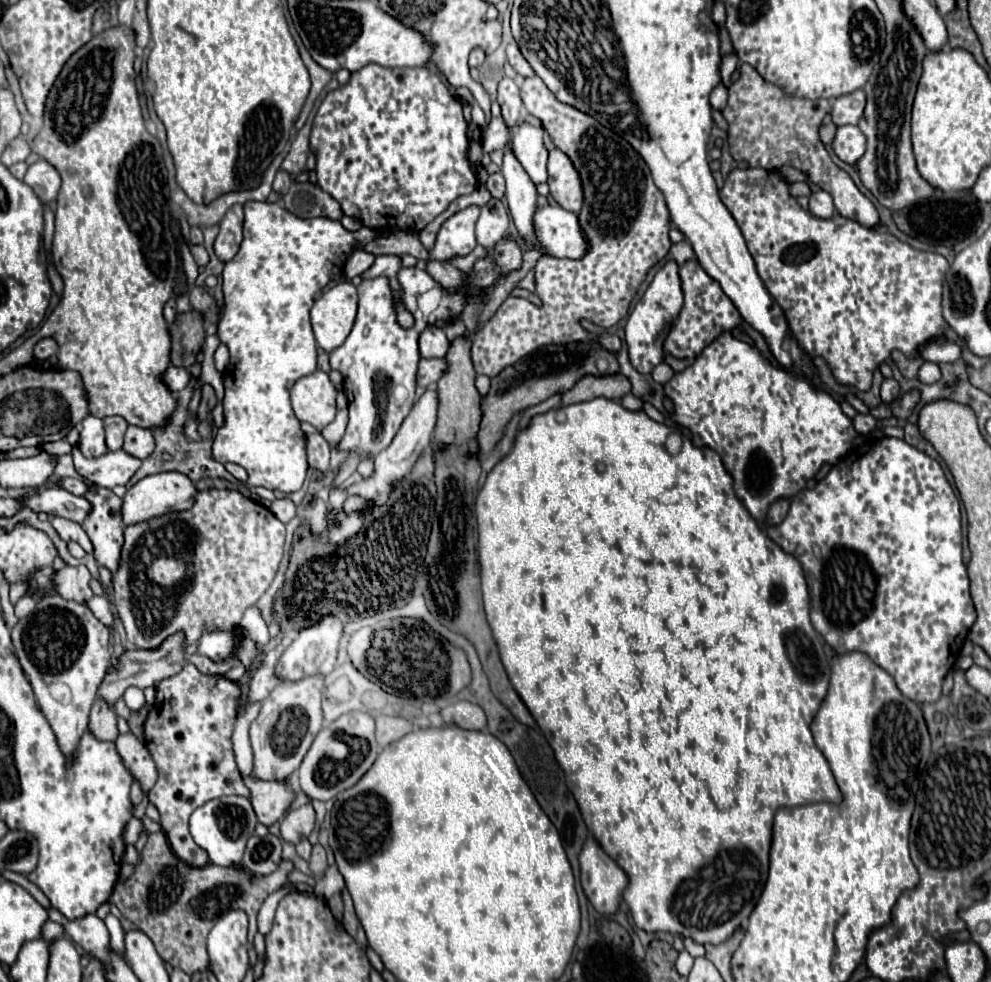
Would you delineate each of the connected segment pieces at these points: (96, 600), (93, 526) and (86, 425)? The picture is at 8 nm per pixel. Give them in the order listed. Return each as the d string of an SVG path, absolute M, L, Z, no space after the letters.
M92 596L88 600L88 608L92 610L92 614L102 620L106 626L112 626L112 610L110 610L110 602L104 596Z
M90 486L86 500L92 502L92 512L82 522L82 528L92 540L96 562L114 574L124 544L122 498L108 488Z
M86 416L82 420L78 448L86 458L98 458L108 452L106 442L104 442L104 422L100 418Z

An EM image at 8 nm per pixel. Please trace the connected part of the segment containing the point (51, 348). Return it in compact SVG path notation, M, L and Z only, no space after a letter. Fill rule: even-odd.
M42 338L36 346L34 346L34 358L36 360L48 360L52 354L56 354L58 344L52 338Z

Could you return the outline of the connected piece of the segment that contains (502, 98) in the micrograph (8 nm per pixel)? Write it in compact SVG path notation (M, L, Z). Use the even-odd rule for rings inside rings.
M502 78L498 84L498 104L502 110L502 118L506 126L514 128L520 122L522 112L522 100L520 100L520 88L514 80Z

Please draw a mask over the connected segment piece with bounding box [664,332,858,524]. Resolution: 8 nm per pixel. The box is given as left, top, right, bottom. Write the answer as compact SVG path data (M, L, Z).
M722 332L722 336L700 352L694 364L676 372L674 378L664 384L664 392L674 402L672 420L692 432L692 442L696 446L708 446L720 454L724 468L732 476L736 496L758 524L764 524L772 502L794 498L806 488L806 482L822 464L836 464L858 436L852 420L844 416L840 404L828 392L818 390L806 378L792 374L790 370L772 364L756 346L734 338L732 332Z

